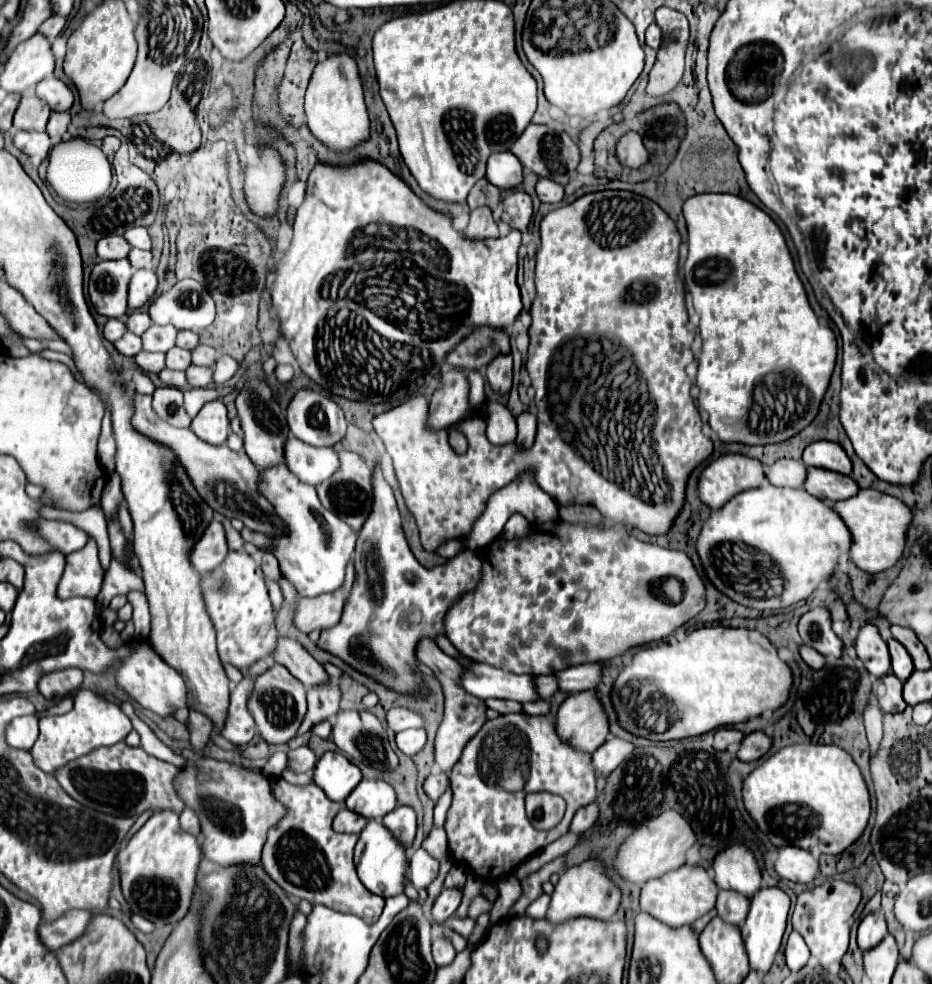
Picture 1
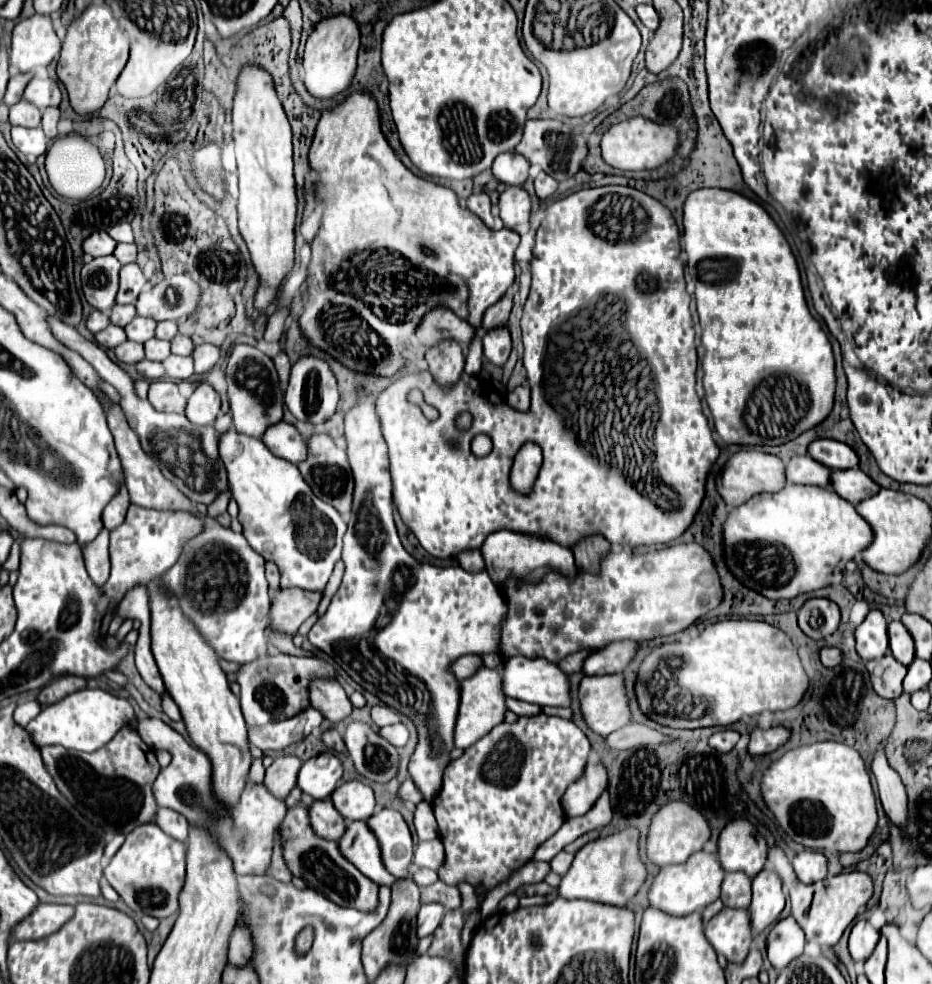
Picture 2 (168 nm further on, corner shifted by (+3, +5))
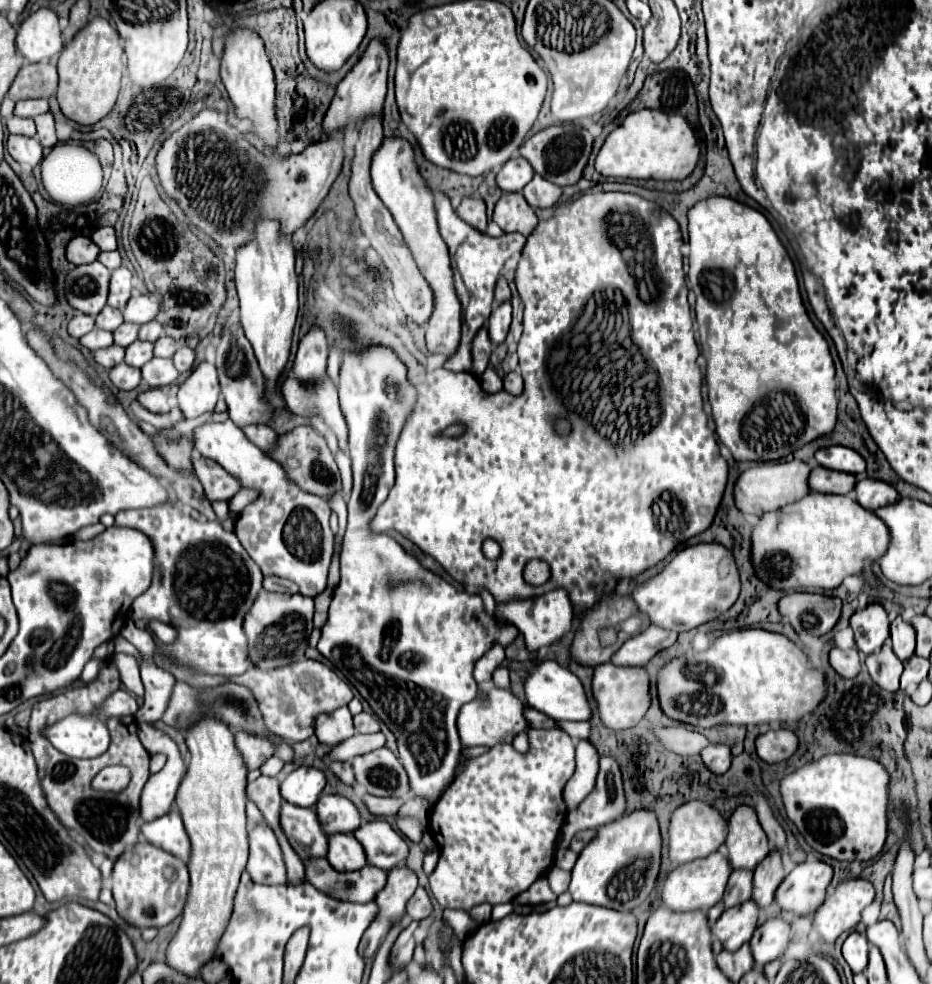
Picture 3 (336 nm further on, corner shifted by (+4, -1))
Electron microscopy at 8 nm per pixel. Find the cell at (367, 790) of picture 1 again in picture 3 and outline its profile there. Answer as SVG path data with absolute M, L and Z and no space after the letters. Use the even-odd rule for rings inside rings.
M322 795L314 805L324 833L354 833L360 827L358 809L342 795Z

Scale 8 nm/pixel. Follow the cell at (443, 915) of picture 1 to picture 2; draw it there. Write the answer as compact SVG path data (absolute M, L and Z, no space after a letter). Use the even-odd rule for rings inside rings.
M437 901L433 903L427 903L427 905L421 905L419 909L419 917L417 917L417 925L419 925L419 937L425 937L425 935L431 935L437 925L441 923L445 915L445 907Z

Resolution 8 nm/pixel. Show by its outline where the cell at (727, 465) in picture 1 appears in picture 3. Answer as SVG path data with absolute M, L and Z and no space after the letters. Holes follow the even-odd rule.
M800 459L786 461L786 463L756 465L744 471L736 483L736 489L734 489L736 507L746 515L758 515L758 517L768 511L778 511L790 503L800 501L804 495L810 493L808 475L810 475L810 467Z

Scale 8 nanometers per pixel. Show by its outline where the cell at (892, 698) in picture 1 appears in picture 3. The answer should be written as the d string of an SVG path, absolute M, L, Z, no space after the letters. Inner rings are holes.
M890 639L878 653L866 657L866 667L872 679L886 691L898 691L898 681L902 675L902 661L894 655Z

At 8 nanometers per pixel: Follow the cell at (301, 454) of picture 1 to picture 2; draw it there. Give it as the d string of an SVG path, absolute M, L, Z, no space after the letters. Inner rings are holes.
M281 421L277 425L271 425L265 431L263 443L271 449L273 455L287 459L293 465L303 463L309 457L309 445L307 439L289 423Z

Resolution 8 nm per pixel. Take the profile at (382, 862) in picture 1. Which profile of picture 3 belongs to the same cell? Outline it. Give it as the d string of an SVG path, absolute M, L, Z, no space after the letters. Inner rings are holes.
M328 835L326 859L336 871L356 871L368 865L364 849L356 843L354 835Z

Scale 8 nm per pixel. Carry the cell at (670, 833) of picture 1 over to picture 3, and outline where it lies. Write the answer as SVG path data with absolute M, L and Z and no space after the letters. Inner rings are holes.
M700 799L688 801L688 803L684 803L684 807L678 807L670 819L670 861L674 865L682 865L682 863L706 857L706 855L718 851L718 847L724 843L726 835L728 835L726 821L714 805L700 801Z

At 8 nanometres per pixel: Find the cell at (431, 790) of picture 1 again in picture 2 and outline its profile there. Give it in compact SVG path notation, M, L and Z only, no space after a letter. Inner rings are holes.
M405 779L403 785L399 787L397 795L399 795L403 801L411 801L411 803L415 803L415 805L423 801L423 795L421 795L421 791L417 789L417 785L413 783L413 779Z

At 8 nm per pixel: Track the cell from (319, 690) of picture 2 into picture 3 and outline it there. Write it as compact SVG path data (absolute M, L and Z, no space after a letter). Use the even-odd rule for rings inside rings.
M340 707L330 715L320 715L316 719L316 737L324 745L336 745L352 737L356 731L352 727L352 715L348 707Z

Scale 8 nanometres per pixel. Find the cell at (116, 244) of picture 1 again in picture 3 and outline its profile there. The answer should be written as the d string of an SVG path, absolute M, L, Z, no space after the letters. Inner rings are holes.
M74 237L68 245L66 245L66 259L72 265L82 265L82 263L92 263L96 261L96 255L100 253L100 249L92 243L90 237Z

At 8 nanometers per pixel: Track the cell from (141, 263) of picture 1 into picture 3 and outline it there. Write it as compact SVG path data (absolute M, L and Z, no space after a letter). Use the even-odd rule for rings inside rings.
M108 251L108 253L100 253L98 255L98 261L112 271L112 269L118 269L120 267L120 261L122 259L120 259L120 253L118 251Z

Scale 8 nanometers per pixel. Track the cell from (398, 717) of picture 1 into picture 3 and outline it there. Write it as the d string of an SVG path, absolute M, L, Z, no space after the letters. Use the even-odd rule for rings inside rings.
M360 713L360 715L354 715L354 729L358 733L378 733L380 725L378 725L378 721L372 715Z

